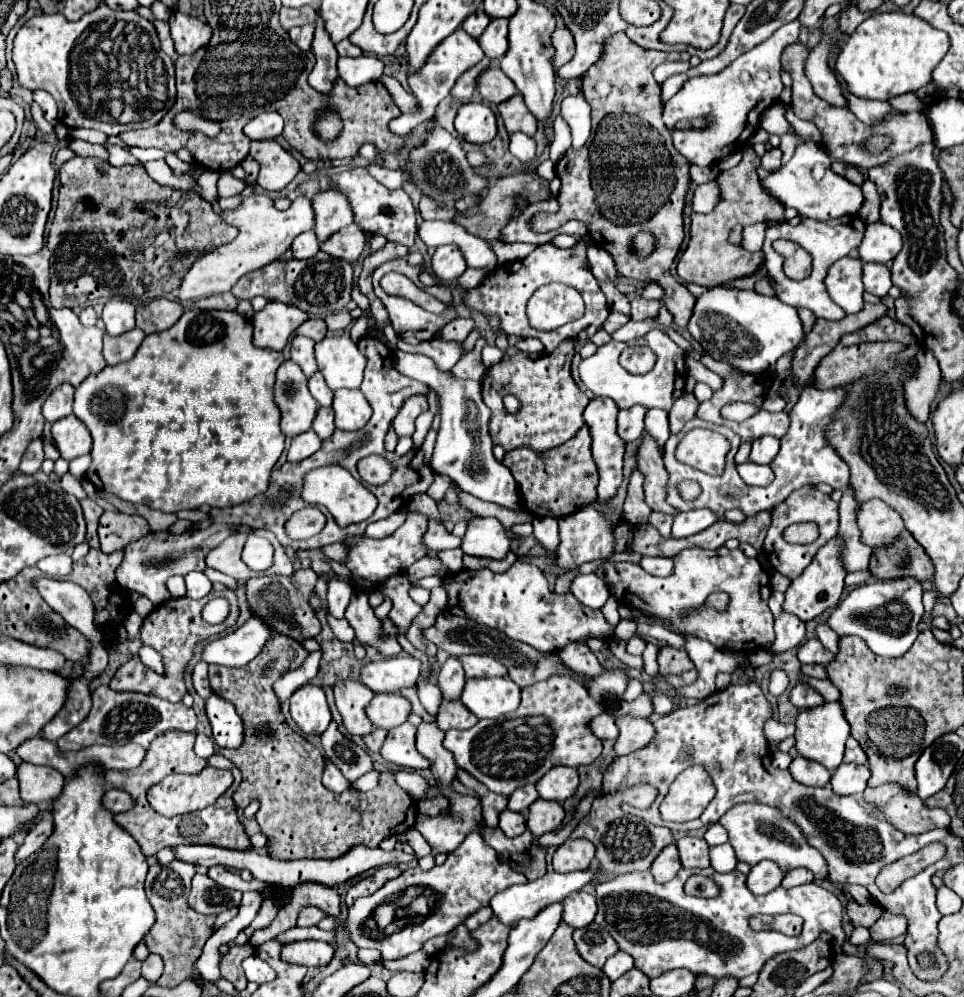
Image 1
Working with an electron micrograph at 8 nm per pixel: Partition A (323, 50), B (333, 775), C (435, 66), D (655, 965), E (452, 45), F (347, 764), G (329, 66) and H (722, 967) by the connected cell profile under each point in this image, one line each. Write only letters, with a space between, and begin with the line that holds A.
A G
B
C E
D H
F

